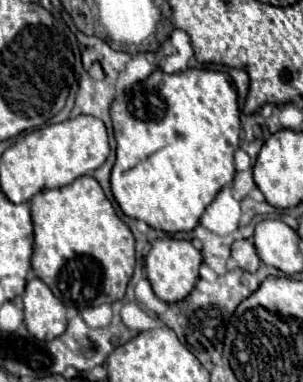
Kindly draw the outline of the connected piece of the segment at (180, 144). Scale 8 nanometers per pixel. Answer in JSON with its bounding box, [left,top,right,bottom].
[110,69,240,233]

